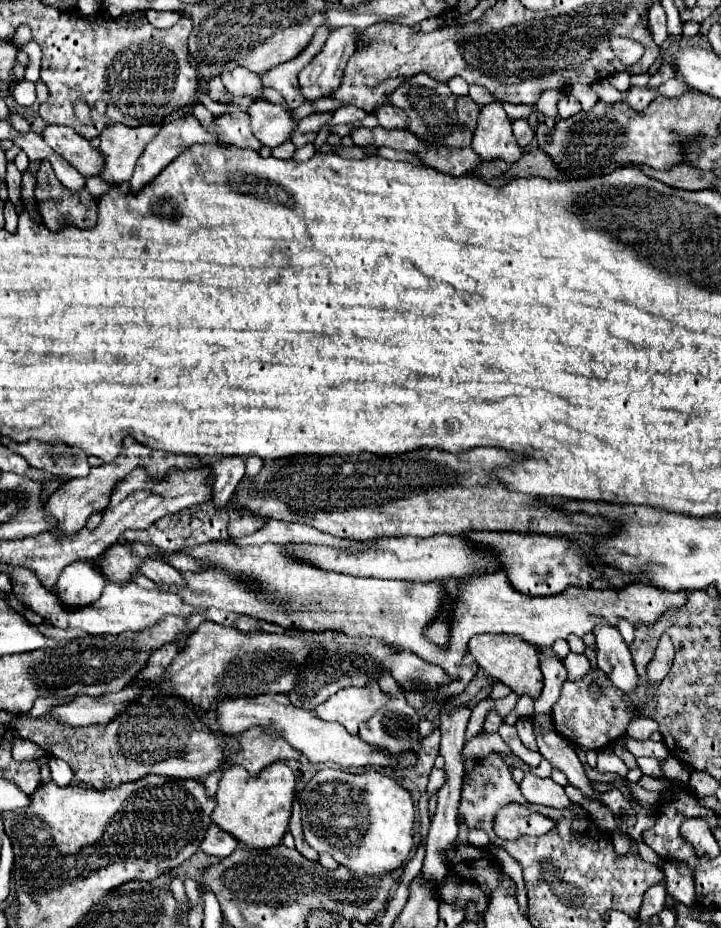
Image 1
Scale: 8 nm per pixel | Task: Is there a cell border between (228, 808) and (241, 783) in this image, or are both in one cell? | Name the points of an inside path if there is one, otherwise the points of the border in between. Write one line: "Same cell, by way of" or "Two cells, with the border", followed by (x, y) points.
Same cell, by way of (228, 804)

